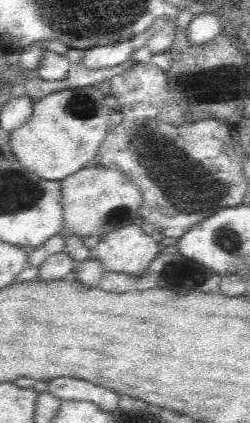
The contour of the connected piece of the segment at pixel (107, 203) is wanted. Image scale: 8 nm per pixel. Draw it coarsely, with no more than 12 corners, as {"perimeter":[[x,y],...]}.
{"perimeter":[[121,170],[59,181],[63,229],[99,239],[134,224],[140,189]]}

